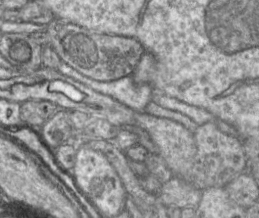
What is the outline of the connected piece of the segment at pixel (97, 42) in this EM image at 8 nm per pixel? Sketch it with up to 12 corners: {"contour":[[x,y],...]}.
{"contour":[[63,19],[50,46],[86,77],[132,75],[145,49],[135,38],[95,33]]}

